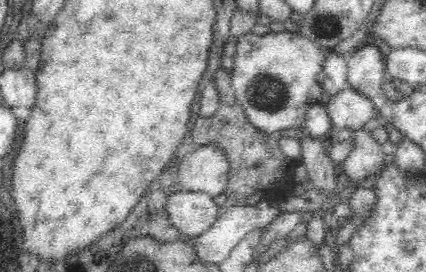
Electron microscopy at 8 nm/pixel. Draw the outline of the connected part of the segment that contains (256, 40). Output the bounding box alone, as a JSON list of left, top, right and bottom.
[230,31,331,136]

